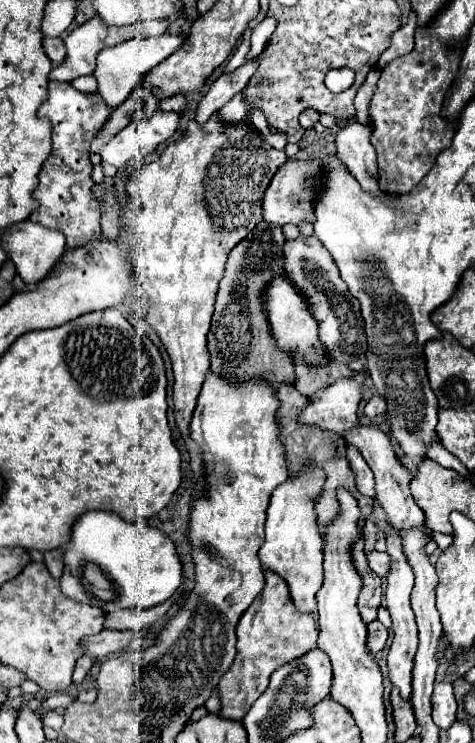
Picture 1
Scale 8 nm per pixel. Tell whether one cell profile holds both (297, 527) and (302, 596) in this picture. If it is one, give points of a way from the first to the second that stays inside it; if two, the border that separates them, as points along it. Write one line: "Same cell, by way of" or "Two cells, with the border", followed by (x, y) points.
Same cell, by way of (311, 552), (309, 585)

